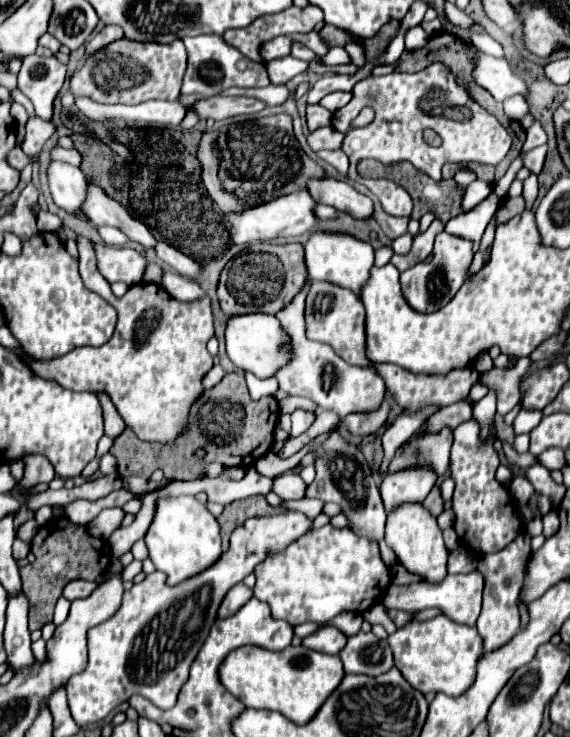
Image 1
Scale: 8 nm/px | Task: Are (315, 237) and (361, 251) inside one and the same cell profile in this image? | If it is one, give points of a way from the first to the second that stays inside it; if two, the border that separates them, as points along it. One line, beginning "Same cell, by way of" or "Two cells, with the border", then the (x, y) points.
Same cell, by way of (338, 240)

